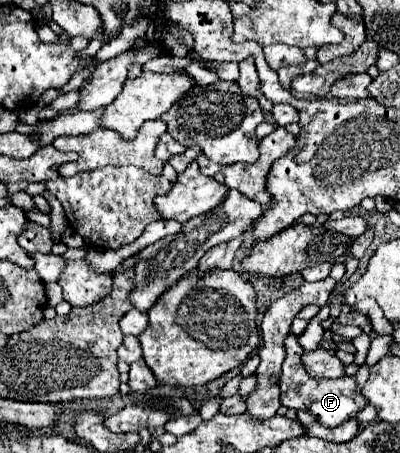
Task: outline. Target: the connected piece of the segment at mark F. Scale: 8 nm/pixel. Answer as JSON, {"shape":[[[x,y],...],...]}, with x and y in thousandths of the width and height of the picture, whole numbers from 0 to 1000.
{"shape":[[[720,737],[710,751],[715,764],[715,795],[705,804],[705,834],[700,834],[700,887],[715,901],[735,901],[735,905],[765,905],[785,918],[790,932],[800,932],[815,945],[835,945],[850,940],[855,932],[885,923],[910,896],[915,883],[905,879],[905,870],[890,865],[890,839],[885,830],[860,830],[845,839],[815,839],[815,834],[780,834],[760,804],[755,804],[755,781],[760,768],[745,759],[745,746]]]}

